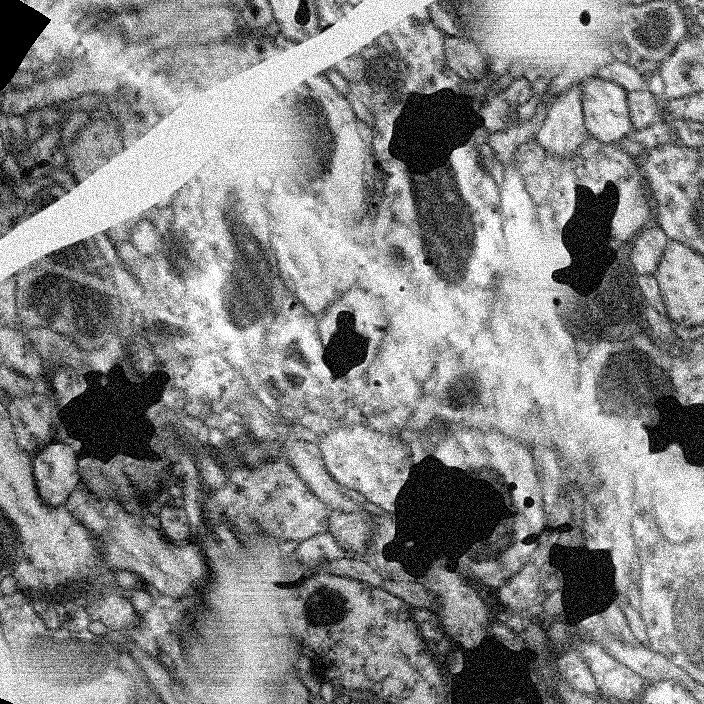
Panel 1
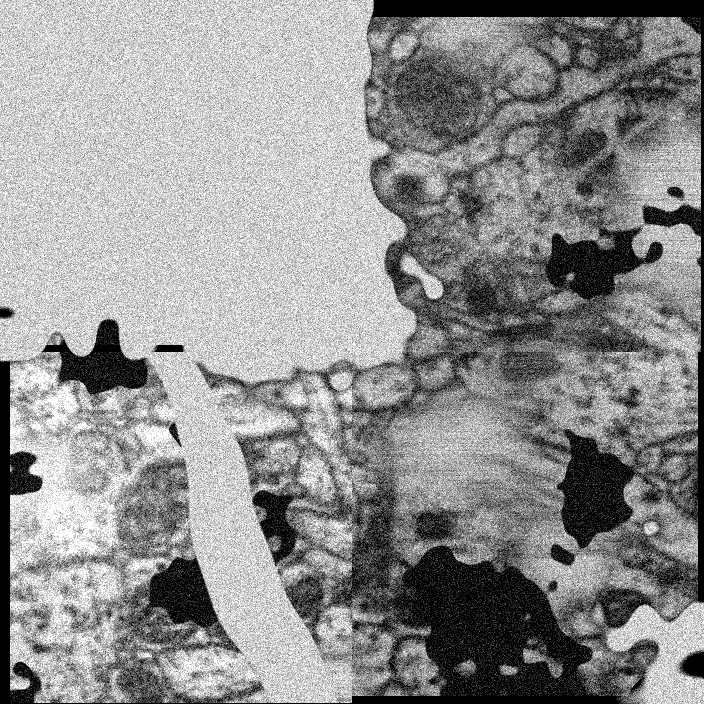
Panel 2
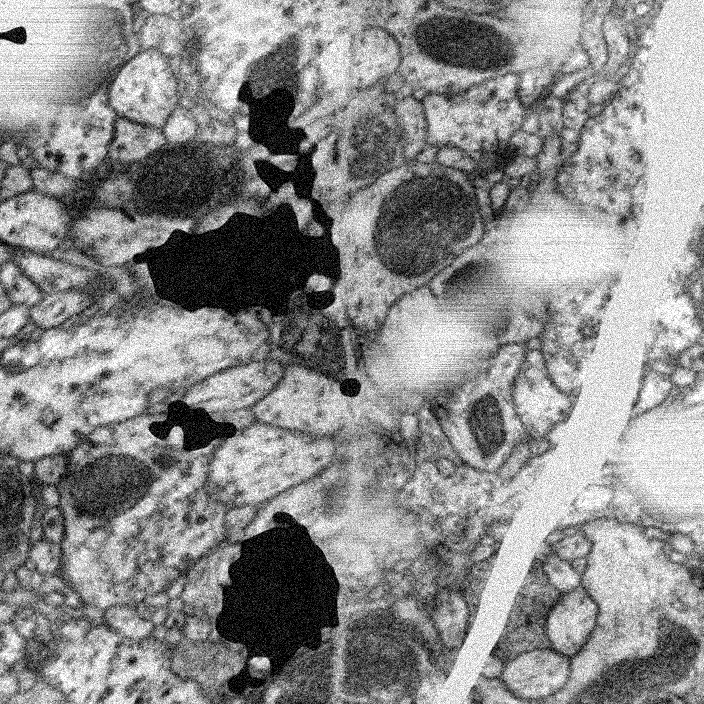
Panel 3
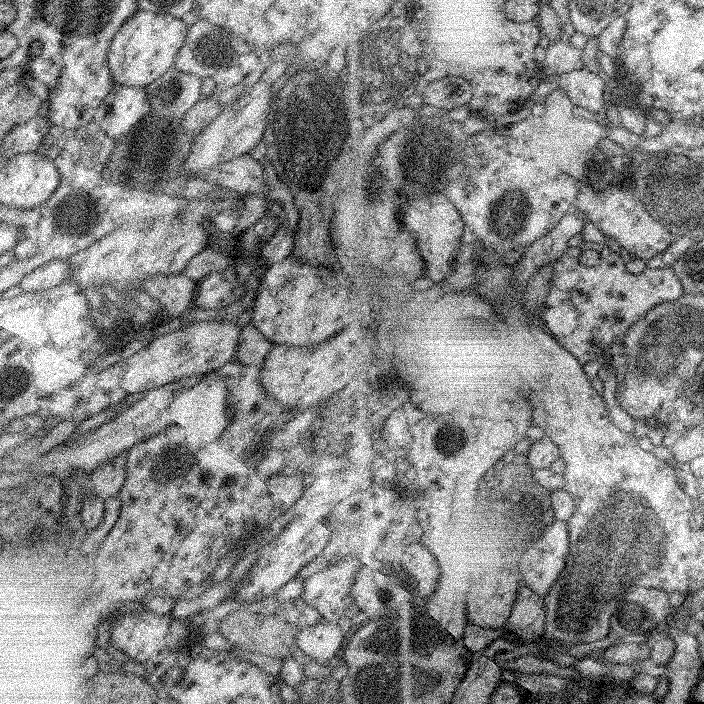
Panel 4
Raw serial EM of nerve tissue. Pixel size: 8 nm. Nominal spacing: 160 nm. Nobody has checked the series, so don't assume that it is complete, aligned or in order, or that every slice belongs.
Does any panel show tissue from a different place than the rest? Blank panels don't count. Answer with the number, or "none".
none

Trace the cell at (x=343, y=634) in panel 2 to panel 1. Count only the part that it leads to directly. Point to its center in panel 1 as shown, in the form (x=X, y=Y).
(x=650, y=242)

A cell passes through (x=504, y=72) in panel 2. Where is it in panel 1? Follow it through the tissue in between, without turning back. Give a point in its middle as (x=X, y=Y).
(x=55, y=474)

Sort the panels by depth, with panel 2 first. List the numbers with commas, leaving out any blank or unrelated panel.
2, 4, 3, 1

